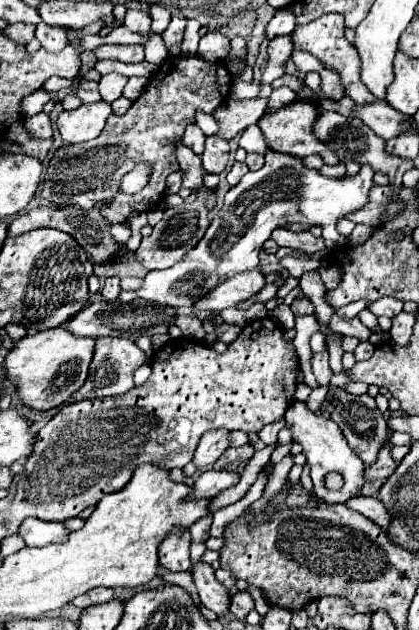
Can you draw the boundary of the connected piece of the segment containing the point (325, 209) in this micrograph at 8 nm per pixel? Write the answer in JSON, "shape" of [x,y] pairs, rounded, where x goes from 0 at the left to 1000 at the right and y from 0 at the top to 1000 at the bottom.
{"shape":[[[640,237],[630,265],[587,275],[573,290],[539,306],[530,329],[511,338],[506,354],[477,386],[415,424],[358,430],[344,440],[339,459],[329,459],[339,462],[334,471],[415,487],[430,497],[449,497],[463,475],[501,465],[520,449],[554,443],[568,433],[611,427],[616,402],[630,383],[644,379],[644,370],[659,360],[678,360],[683,354],[726,354],[735,360],[764,357],[783,395],[821,389],[811,386],[802,354],[816,344],[874,329],[878,310],[893,297],[888,281],[893,271],[883,265],[864,265],[850,278],[821,278],[816,284],[773,281],[759,268],[730,265],[716,249]]]}

